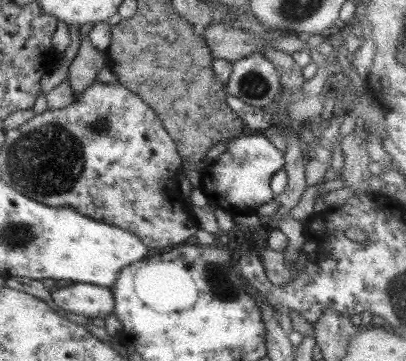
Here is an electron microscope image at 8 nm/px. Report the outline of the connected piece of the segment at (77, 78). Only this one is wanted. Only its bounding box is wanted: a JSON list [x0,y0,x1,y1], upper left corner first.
[67,36,109,93]

